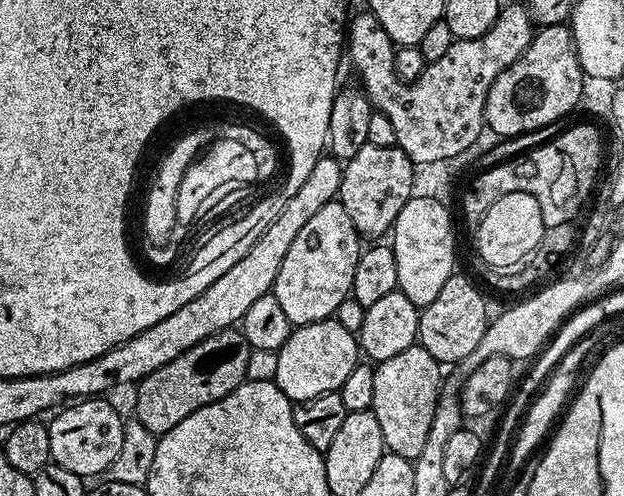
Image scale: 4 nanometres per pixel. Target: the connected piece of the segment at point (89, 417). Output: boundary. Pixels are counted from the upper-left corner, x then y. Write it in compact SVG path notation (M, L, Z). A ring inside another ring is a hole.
M85 398L69 403L51 417L53 420L47 421L51 463L85 478L103 477L107 473L122 449L125 417L120 416L119 410L106 401L104 398Z

